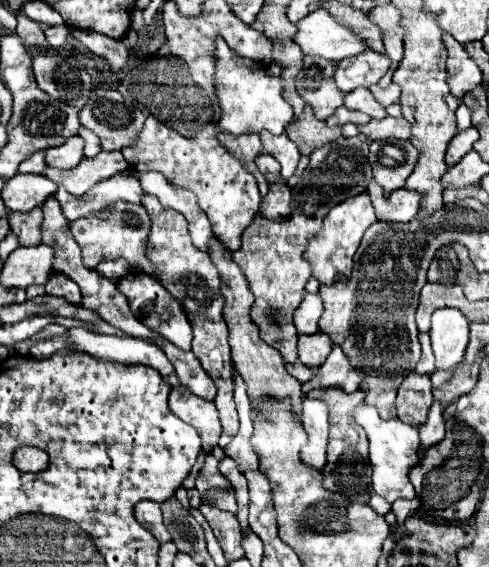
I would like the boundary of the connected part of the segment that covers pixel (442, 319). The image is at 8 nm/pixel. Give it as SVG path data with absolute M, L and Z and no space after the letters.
M438 308L432 314L432 350L438 370L452 370L468 346L468 320L456 308Z

